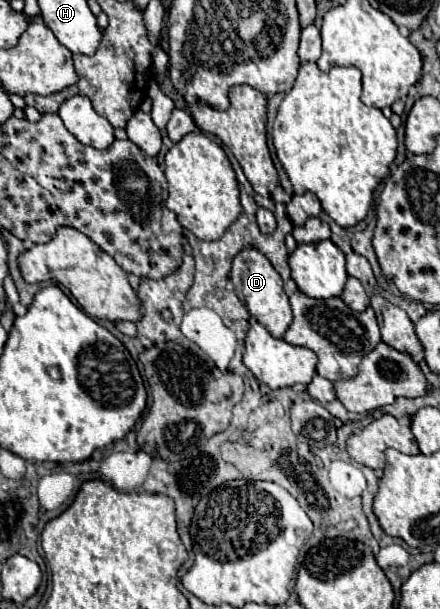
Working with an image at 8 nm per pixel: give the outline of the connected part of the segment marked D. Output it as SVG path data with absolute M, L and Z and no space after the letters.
M244 248L236 254L232 262L230 280L234 284L236 296L242 300L242 304L248 308L250 316L256 318L274 338L282 338L288 326L292 324L292 308L288 302L288 296L282 288L282 278L270 264L270 260L256 248Z

